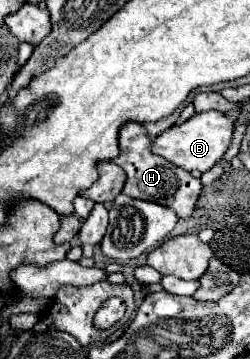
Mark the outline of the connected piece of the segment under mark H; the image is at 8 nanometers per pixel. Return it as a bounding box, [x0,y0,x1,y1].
[113,123,201,219]

